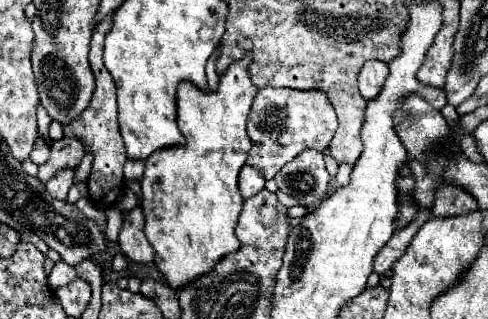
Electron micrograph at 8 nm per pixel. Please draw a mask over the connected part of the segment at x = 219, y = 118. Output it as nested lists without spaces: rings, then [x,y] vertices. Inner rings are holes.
[[[250,54],[234,62],[226,74],[220,78],[218,92],[200,92],[192,84],[184,82],[178,88],[178,126],[180,132],[186,136],[184,146],[164,148],[154,152],[146,160],[142,184],[142,210],[146,216],[144,234],[152,244],[156,256],[154,264],[166,278],[172,290],[184,288],[192,280],[206,276],[226,254],[240,250],[240,242],[234,234],[238,224],[238,216],[242,212],[244,198],[238,190],[238,172],[246,164],[246,154],[252,148],[252,142],[246,134],[246,120],[252,106],[252,100],[258,88],[252,84],[246,68],[250,66]]]

